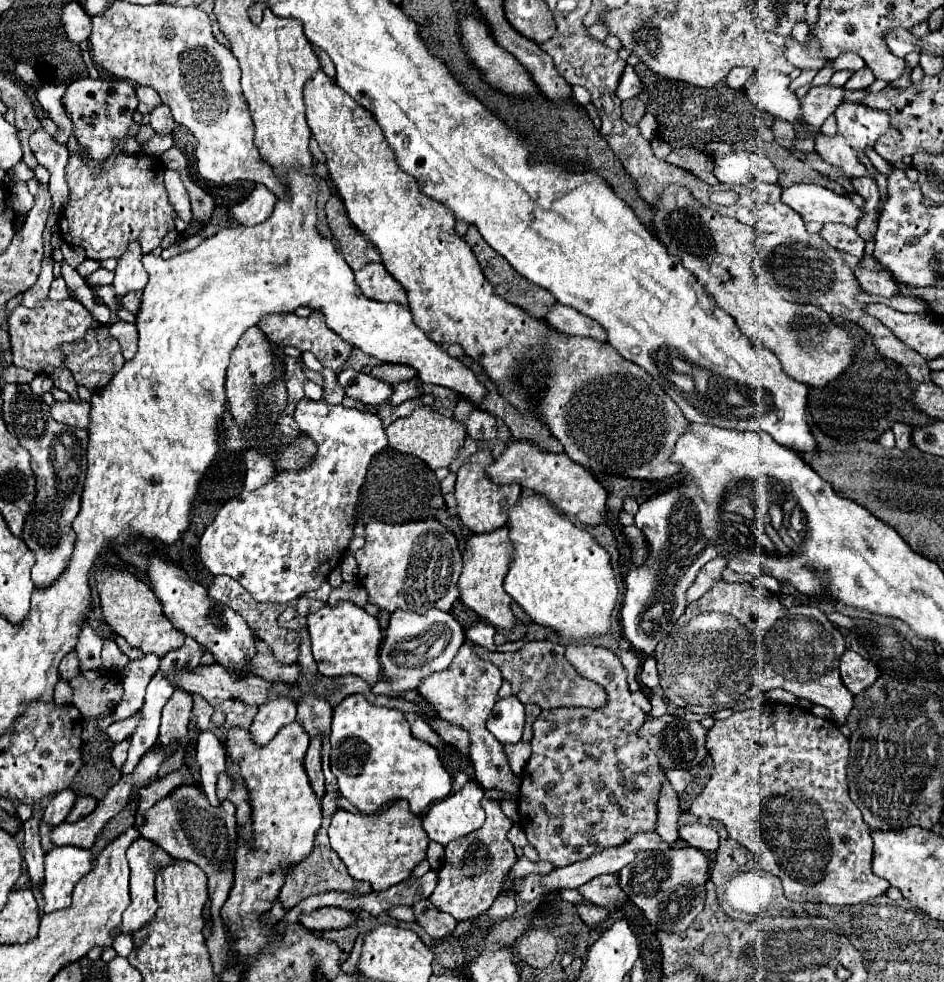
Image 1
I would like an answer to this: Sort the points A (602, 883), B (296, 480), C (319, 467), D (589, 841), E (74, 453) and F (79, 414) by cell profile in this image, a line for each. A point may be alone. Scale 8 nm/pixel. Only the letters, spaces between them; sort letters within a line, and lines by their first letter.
A
B C
D
E
F

